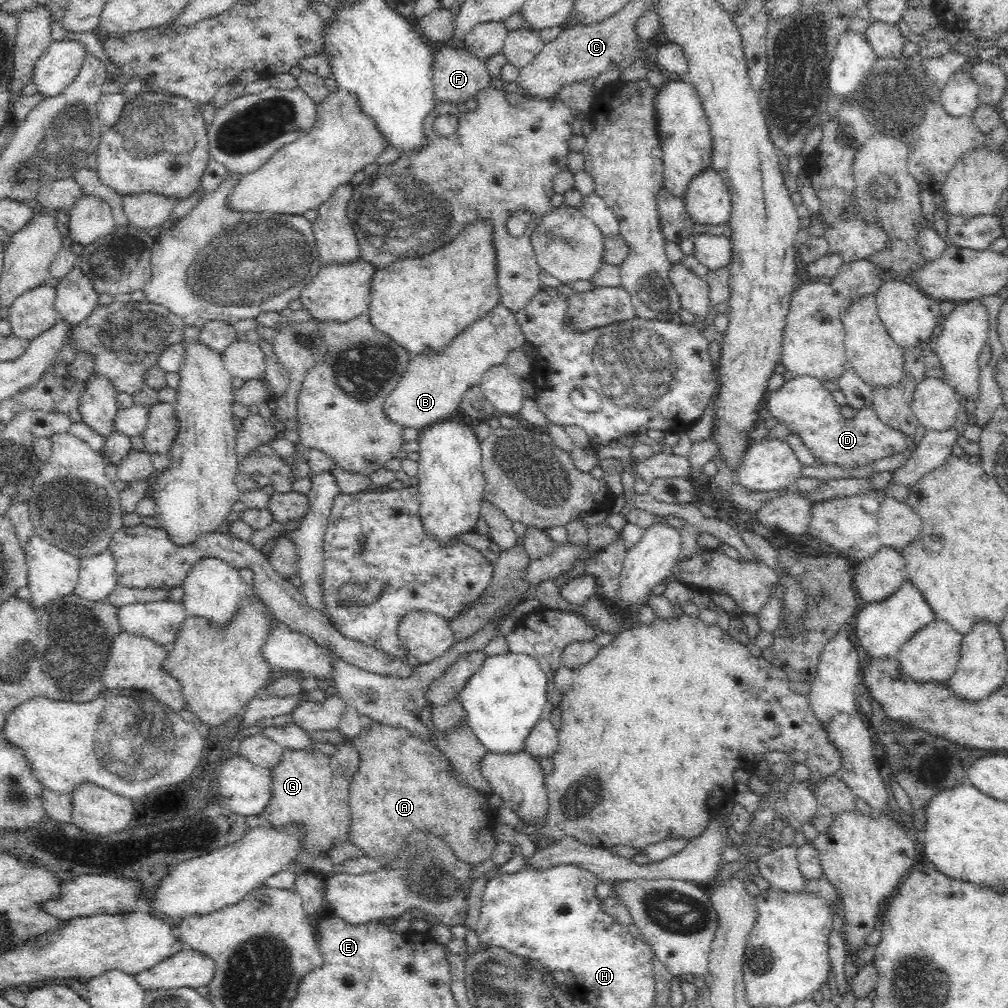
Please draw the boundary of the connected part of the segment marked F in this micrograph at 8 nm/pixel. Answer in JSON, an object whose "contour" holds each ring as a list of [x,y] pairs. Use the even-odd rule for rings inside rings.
{"contour":[[[447,44],[433,54],[433,84],[434,95],[438,102],[445,101],[456,106],[458,103],[465,103],[471,98],[475,98],[484,88],[493,86],[494,81],[488,73],[484,61],[480,61],[460,44]]]}

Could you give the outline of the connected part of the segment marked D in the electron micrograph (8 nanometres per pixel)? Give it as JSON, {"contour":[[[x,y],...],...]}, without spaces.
{"contour":[[[808,375],[788,378],[778,390],[770,391],[770,396],[765,403],[768,406],[768,414],[772,418],[776,418],[778,423],[787,426],[792,434],[802,438],[802,442],[810,449],[810,454],[815,458],[815,466],[838,464],[842,468],[848,468],[851,474],[864,474],[869,472],[871,463],[880,458],[900,454],[910,444],[910,437],[880,422],[872,406],[856,409],[854,417],[846,419],[840,411],[841,406],[834,401],[830,391],[824,388],[822,381]]]}

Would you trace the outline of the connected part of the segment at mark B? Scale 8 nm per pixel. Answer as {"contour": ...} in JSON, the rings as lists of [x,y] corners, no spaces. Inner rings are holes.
{"contour":[[[498,303],[484,318],[476,320],[467,330],[455,336],[440,352],[412,356],[401,379],[384,401],[384,414],[403,428],[419,431],[448,418],[458,410],[468,388],[479,385],[491,366],[504,363],[510,351],[527,347],[527,341],[515,313]]]}

